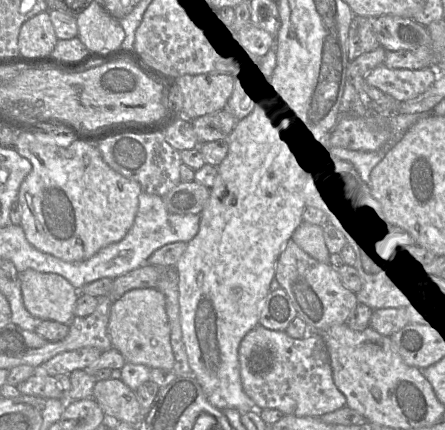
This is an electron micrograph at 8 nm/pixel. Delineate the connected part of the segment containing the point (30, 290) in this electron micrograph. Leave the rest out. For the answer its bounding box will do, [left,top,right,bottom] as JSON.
[19,269,79,324]

